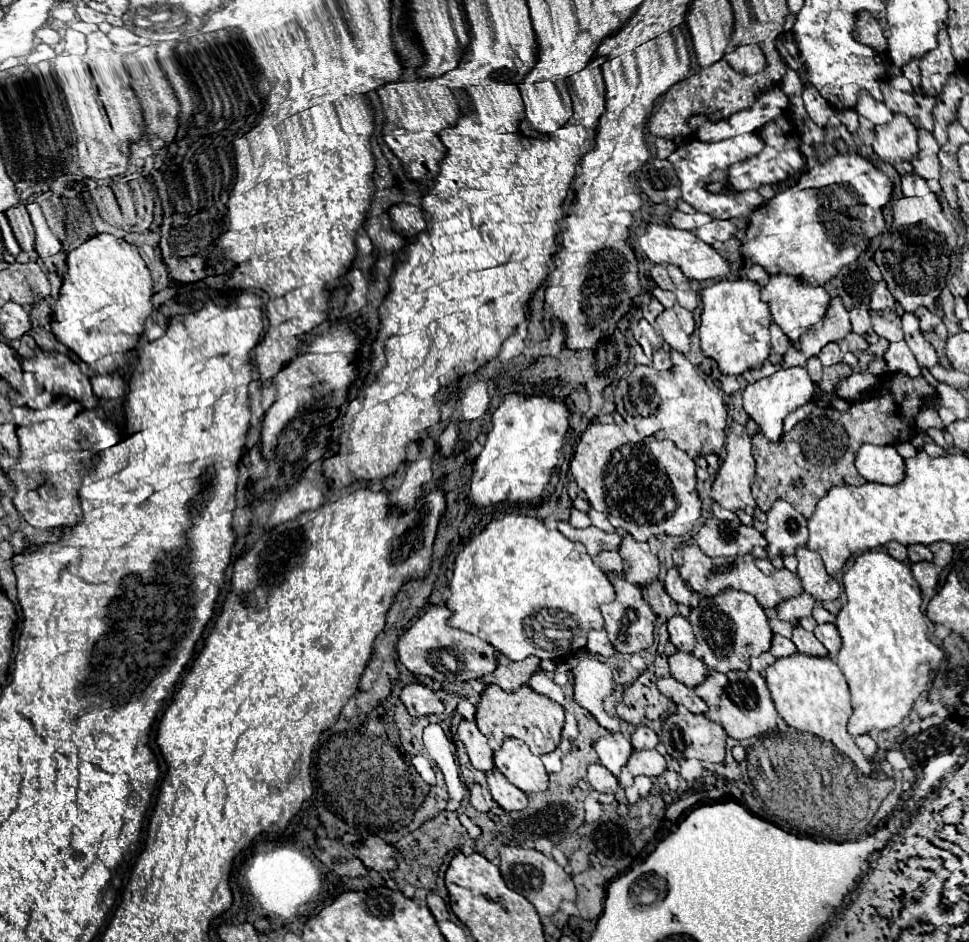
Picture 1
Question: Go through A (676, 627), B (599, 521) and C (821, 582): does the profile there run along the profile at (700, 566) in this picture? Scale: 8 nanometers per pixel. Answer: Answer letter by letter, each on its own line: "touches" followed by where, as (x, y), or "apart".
A: apart
B: apart
C: touches (800, 581)

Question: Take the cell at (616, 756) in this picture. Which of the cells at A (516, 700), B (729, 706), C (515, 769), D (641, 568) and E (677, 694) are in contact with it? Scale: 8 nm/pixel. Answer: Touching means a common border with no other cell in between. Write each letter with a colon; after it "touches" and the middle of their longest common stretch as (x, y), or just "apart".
A: apart
B: apart
C: apart
D: apart
E: apart

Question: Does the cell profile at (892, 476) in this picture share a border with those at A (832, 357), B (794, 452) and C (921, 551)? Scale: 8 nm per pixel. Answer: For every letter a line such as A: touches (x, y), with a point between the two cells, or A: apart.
A: apart
B: touches (857, 452)
C: apart

